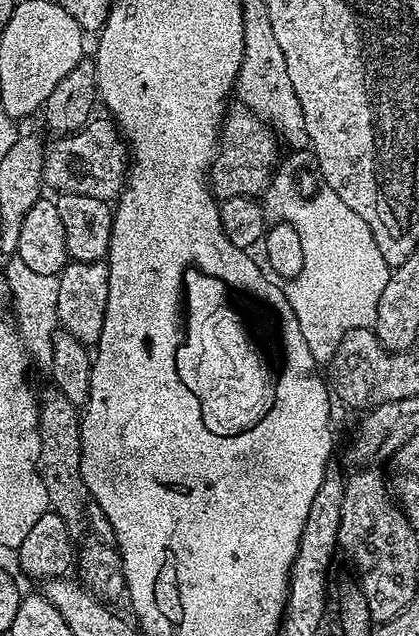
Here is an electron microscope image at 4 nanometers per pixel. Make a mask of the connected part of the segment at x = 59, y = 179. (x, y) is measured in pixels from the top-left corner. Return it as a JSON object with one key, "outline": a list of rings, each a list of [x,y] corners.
{"outline":[[[91,119],[77,132],[63,135],[59,144],[45,149],[42,178],[47,189],[55,188],[58,194],[84,194],[88,198],[117,201],[128,175],[128,144],[113,119],[105,119]]]}

